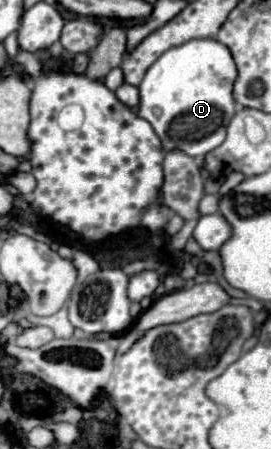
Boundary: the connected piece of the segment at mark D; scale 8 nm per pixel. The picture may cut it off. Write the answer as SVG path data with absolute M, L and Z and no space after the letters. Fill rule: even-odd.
M215 38L189 40L167 50L139 84L139 116L145 118L163 142L163 150L183 150L189 156L205 156L225 140L225 130L235 116L233 82L237 64L231 50Z

